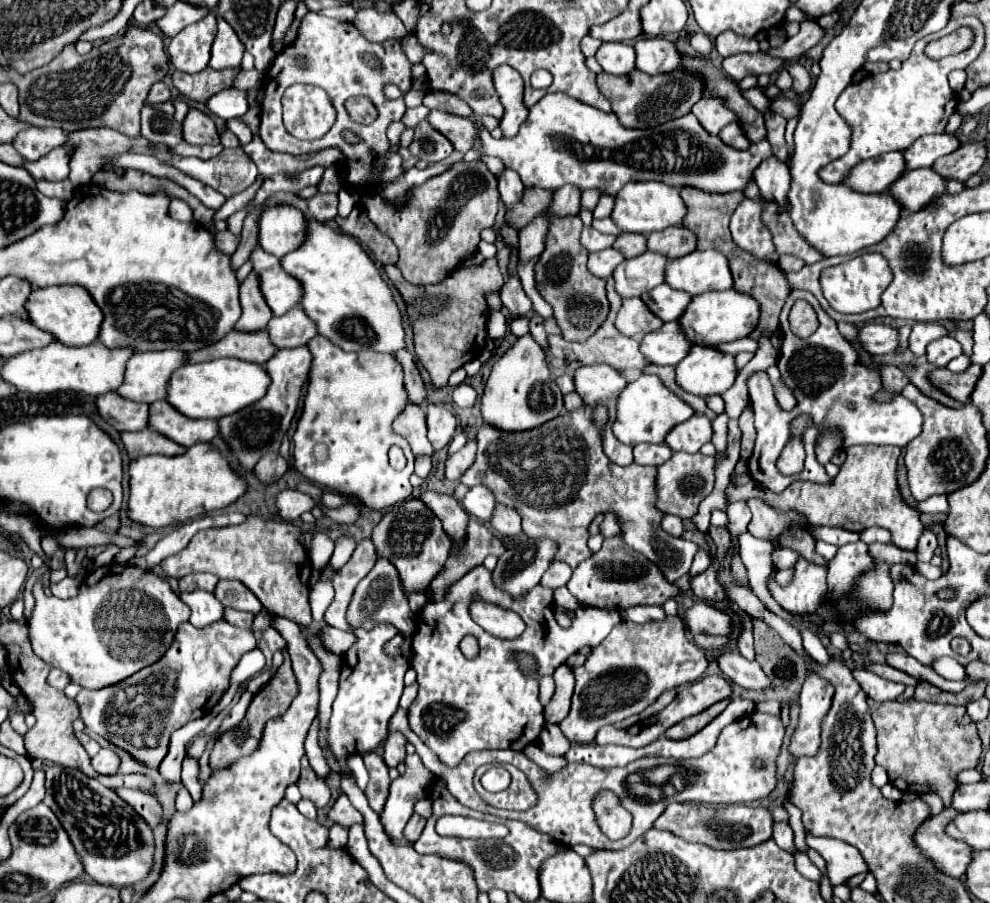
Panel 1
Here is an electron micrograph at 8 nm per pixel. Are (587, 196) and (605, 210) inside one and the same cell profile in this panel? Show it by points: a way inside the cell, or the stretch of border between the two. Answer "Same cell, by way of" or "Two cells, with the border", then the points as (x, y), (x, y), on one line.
Two cells, with the border (592, 210), (596, 208), (600, 197), (602, 197), (602, 195), (605, 194)

